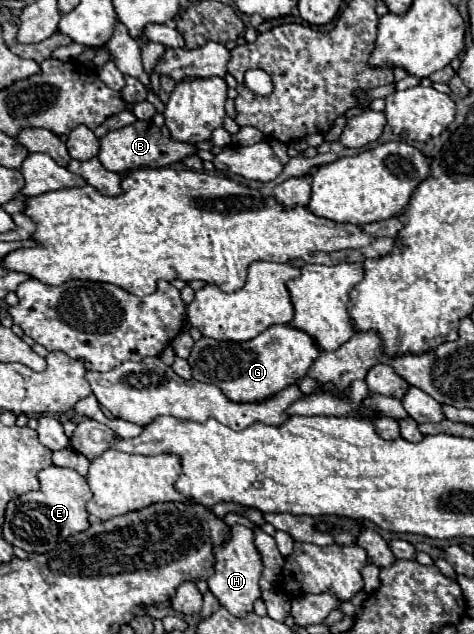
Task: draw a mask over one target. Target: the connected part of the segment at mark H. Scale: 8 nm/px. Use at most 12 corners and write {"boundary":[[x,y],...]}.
{"boundary":[[232,525],[208,589],[236,617],[260,597],[254,533]]}

